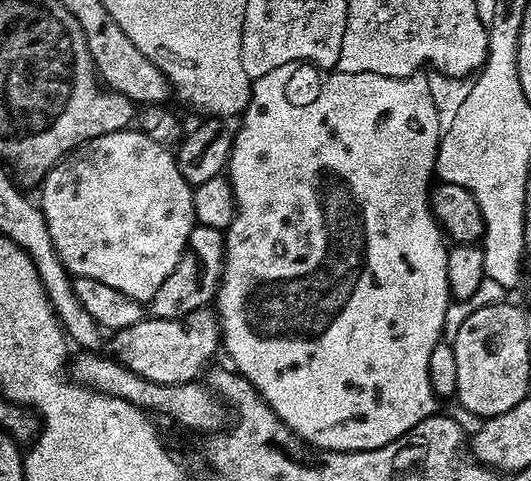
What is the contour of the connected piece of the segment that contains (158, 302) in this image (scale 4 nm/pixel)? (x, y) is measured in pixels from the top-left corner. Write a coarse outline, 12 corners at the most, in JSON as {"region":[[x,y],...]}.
{"region":[[194,224],[152,315],[184,320],[210,307],[224,231]]}

